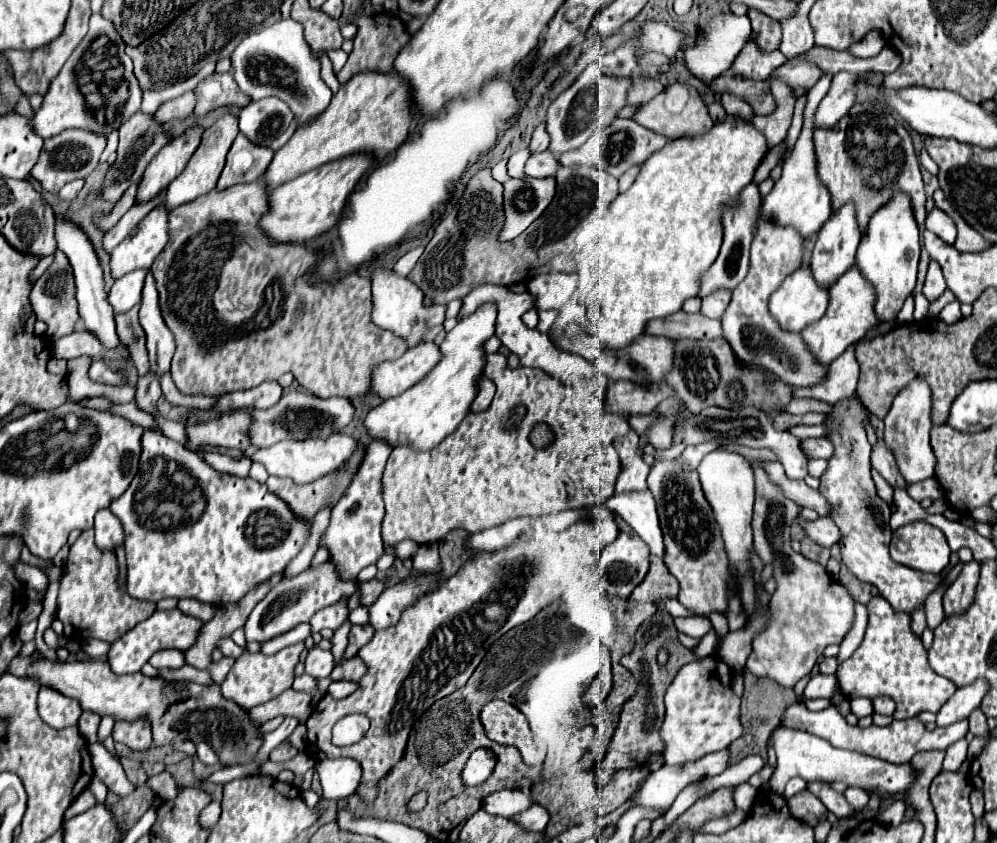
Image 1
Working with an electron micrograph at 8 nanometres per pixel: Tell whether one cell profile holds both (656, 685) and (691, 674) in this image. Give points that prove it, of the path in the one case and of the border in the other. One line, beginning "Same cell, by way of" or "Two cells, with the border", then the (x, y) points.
Two cells, with the border (663, 755), (665, 745), (662, 743), (660, 729), (666, 714), (664, 705), (666, 691), (673, 683), (677, 672), (683, 666), (701, 659)

